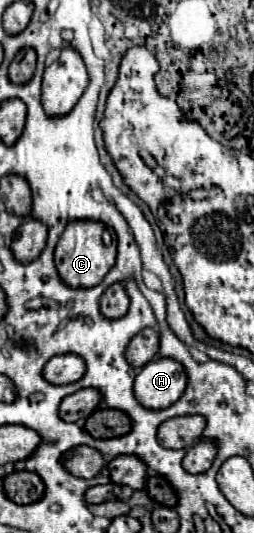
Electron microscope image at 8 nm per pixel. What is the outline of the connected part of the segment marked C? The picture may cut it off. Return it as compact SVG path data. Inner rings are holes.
M71 221L57 247L55 247L55 265L57 265L57 271L59 271L59 277L73 289L87 289L87 287L95 287L103 281L103 277L109 273L109 269L115 265L115 255L117 255L117 249L115 249L115 243L105 247L103 241L101 241L101 235L107 227L99 221Z

